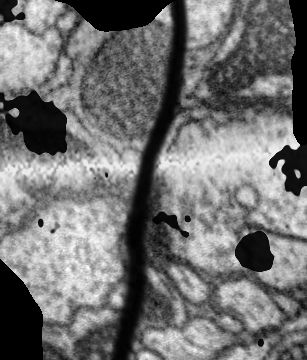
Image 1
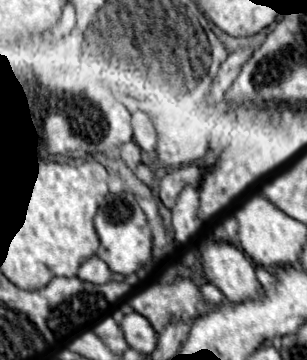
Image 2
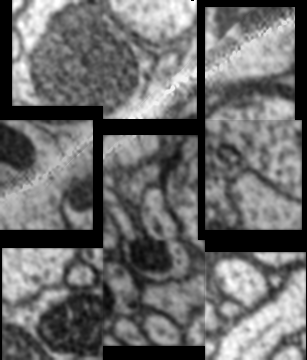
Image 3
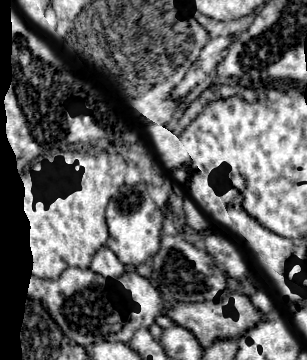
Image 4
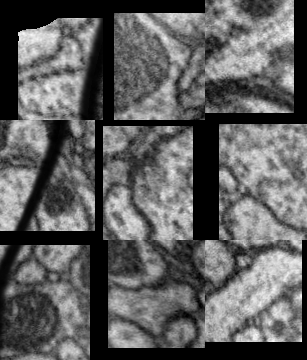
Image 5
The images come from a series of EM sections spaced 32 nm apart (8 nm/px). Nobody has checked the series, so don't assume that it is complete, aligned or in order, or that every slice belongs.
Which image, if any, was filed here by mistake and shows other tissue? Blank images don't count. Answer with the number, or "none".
none

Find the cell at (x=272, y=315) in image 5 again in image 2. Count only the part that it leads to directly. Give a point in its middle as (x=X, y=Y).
(x=304, y=355)

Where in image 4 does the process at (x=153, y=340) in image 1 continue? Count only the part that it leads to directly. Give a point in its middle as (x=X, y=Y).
(x=210, y=321)

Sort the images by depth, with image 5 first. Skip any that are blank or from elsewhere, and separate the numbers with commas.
5, 3, 2, 4, 1

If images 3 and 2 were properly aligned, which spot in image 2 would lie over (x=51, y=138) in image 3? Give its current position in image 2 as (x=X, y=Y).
(x=128, y=116)

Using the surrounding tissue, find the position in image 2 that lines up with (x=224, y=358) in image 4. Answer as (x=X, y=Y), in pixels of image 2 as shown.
(x=177, y=346)

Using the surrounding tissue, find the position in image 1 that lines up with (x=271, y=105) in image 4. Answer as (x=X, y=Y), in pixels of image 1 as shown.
(x=247, y=127)

